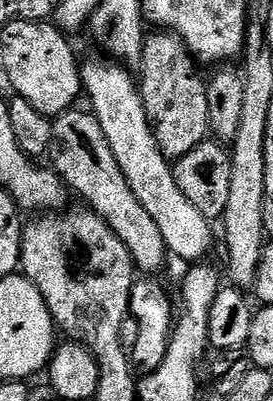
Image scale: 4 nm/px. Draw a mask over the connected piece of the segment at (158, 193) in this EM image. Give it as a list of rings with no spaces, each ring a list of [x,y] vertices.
[[[93,60],[89,65],[86,63],[82,67],[81,87],[87,100],[89,96],[90,105],[88,104],[88,107],[97,117],[99,126],[111,146],[111,154],[115,154],[115,162],[119,162],[119,170],[123,170],[131,190],[135,190],[135,198],[139,198],[139,202],[143,202],[147,214],[151,214],[151,218],[155,218],[155,226],[159,226],[159,234],[163,234],[166,249],[172,255],[174,252],[181,260],[204,261],[208,257],[205,255],[208,254],[209,247],[213,244],[213,232],[209,229],[212,228],[210,221],[205,220],[203,214],[199,214],[199,210],[195,210],[195,206],[191,206],[191,202],[187,202],[187,198],[183,198],[183,190],[179,190],[179,186],[175,186],[170,161],[166,160],[165,155],[157,149],[157,143],[141,101],[138,81],[134,77],[132,80],[125,73],[128,71],[120,63],[105,60]]]

